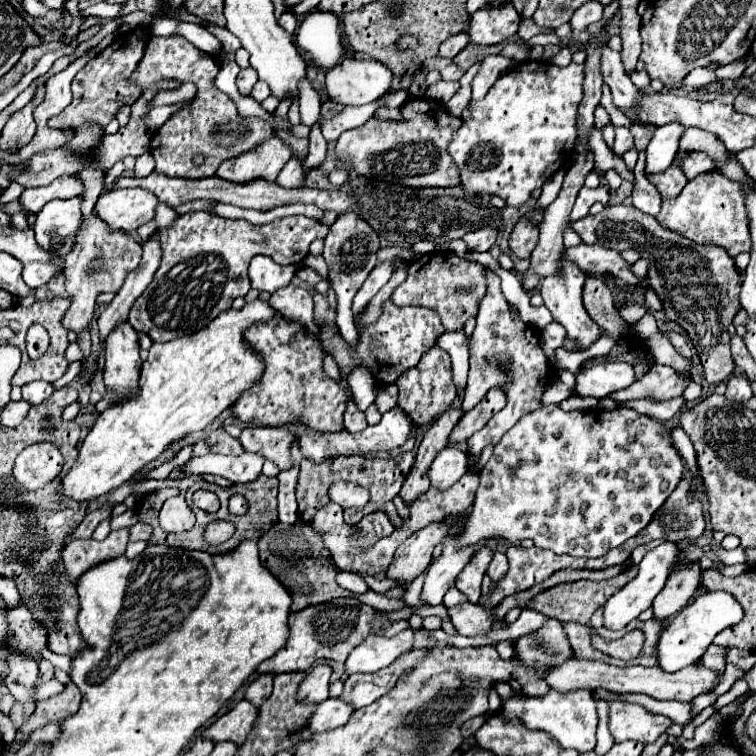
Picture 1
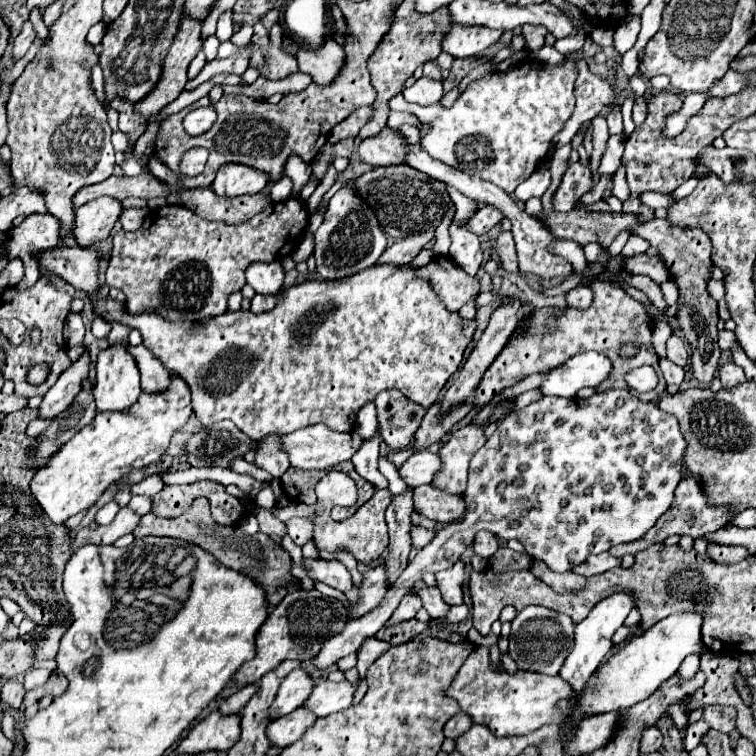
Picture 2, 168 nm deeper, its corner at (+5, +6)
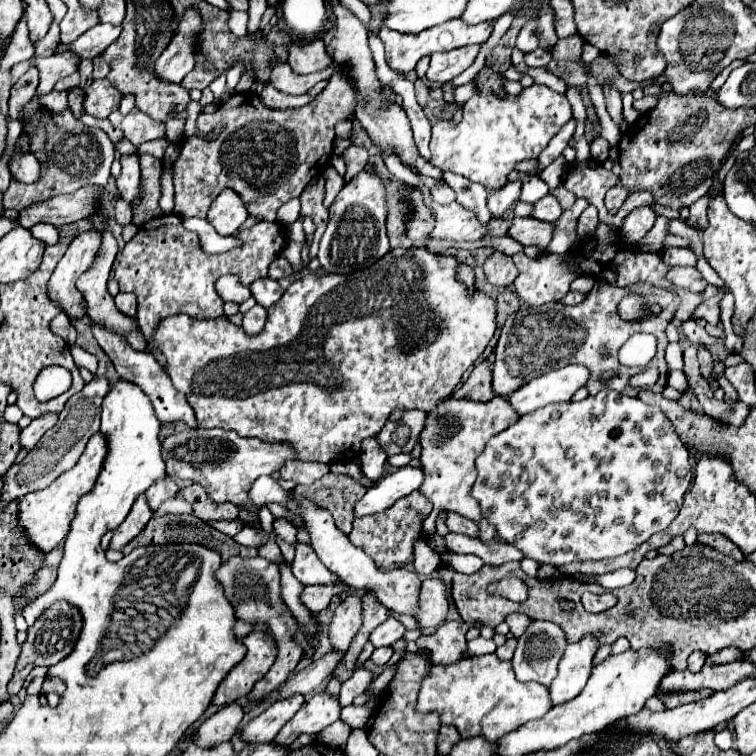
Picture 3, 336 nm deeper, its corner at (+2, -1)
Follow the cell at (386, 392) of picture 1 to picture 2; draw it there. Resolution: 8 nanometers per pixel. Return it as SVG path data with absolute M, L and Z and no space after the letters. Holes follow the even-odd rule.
M383 391L375 399L377 417L381 423L381 437L393 449L399 451L411 443L411 437L425 417L425 407L411 403L399 391Z

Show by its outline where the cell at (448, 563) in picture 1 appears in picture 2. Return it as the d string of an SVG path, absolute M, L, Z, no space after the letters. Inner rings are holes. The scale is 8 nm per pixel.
M409 591L403 601L399 603L399 607L395 609L395 613L391 615L391 619L387 621L387 625L393 625L393 623L401 623L405 619L413 619L415 613L423 607L423 603L419 603L419 595L415 595L415 591Z

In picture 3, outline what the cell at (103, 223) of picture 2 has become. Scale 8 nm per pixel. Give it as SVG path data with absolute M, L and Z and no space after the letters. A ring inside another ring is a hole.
M96 230L80 232L80 236L70 244L66 254L60 258L50 282L48 296L70 320L80 320L86 314L86 302L82 292L76 288L76 280L84 274L100 248L100 234Z

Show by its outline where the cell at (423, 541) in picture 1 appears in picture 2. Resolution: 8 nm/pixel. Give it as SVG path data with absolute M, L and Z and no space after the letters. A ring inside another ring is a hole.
M381 561L377 567L371 567L363 573L363 585L359 587L359 601L355 607L351 607L353 617L361 617L369 613L387 593L387 569L385 561Z

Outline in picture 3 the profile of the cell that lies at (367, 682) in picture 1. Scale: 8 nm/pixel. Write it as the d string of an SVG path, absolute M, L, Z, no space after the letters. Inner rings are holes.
M316 692L284 724L284 728L274 738L274 744L290 746L300 734L318 734L338 718L340 718L338 700L330 698L326 692Z

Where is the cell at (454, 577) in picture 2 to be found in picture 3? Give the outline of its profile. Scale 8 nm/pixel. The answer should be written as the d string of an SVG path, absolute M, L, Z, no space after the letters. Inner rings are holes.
M426 578L420 588L418 610L414 618L418 620L420 628L438 626L446 620L448 614L448 600L446 600L446 586L438 578Z

